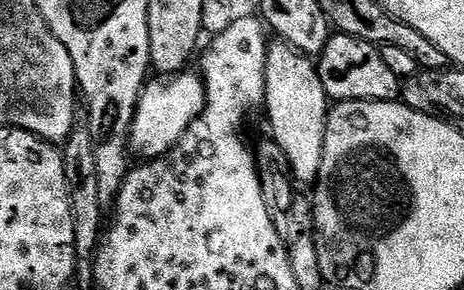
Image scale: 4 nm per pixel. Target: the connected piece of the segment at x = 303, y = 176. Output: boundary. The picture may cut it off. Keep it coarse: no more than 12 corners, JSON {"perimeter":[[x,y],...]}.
{"perimeter":[[268,48],[265,108],[293,180],[313,184],[330,99],[315,64]]}

